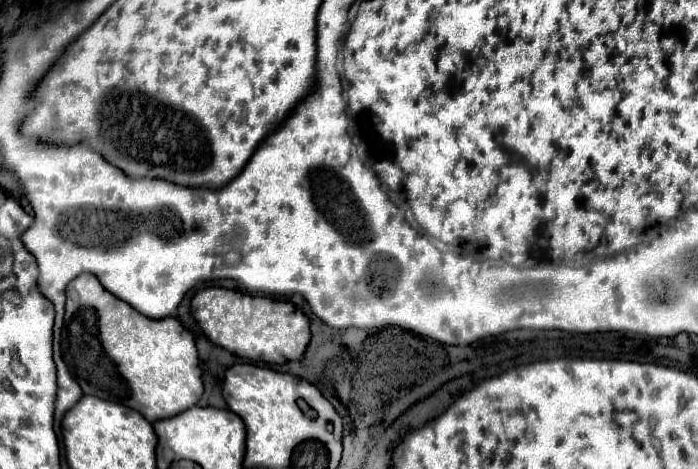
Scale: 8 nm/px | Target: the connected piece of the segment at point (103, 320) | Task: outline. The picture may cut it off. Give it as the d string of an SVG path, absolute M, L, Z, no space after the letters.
M83 273L75 281L69 283L67 289L67 301L69 293L73 293L77 299L75 305L79 307L93 307L99 317L99 337L103 343L103 349L109 357L73 357L75 359L75 375L85 389L85 393L93 393L97 397L105 397L111 401L119 401L123 405L129 405L145 415L147 421L155 423L165 417L173 417L189 407L193 407L201 395L203 395L203 381L201 381L201 369L199 369L199 355L195 347L193 335L175 319L149 319L137 313L129 303L121 301L113 293L109 293L95 275Z

